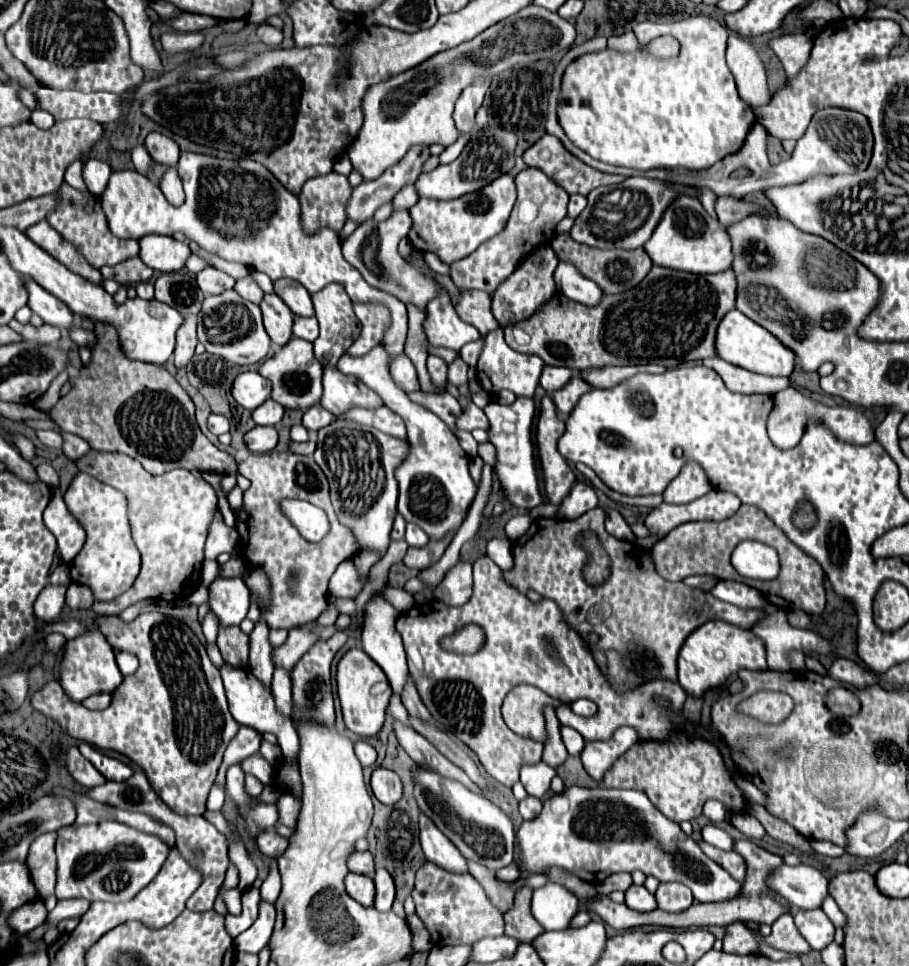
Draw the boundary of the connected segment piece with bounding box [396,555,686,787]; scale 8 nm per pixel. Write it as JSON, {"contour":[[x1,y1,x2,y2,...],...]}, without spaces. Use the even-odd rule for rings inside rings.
{"contour":[[488,555,474,559,472,567,474,595,466,605,448,607,440,605,440,601,414,605,398,617,396,629,404,641,408,669,432,719,468,745,478,755,490,777,506,787,512,787,518,781,522,765,534,765,542,757,544,745,512,733,500,715,504,697,520,683,534,685,552,699,564,701,556,707,560,725,576,729,586,741,608,739,610,733,622,725,634,727,640,739,664,741,670,739,674,729,682,727,674,715,668,715,666,709,654,701,654,697,666,697,672,703,672,711,682,711,686,693,678,683,650,681,624,695,616,695,594,663,592,653,584,641,580,641,580,635,564,623,564,617,554,601,530,601,516,587,508,585,502,575,494,573,494,561],[470,623,484,631,484,645,480,651,474,655,460,655,440,647,442,637,454,635,460,627],[546,645,554,647,554,657,546,653],[580,697,598,705,596,715,580,717,570,709,570,705,566,705]]}

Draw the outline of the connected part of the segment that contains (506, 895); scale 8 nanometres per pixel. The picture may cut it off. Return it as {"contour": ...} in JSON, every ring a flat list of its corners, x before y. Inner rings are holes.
{"contour":[[468,861,468,871,480,881,480,885,484,887,488,899,492,901,492,905,500,913,506,913,506,911,512,909,512,905,514,905,514,893,516,893,516,889,512,887,512,883,498,879,496,871,492,871,488,867,482,867,482,865,474,863,474,861]]}

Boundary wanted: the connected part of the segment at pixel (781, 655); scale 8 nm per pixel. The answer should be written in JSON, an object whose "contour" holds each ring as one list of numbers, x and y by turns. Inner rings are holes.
{"contour":[[774,605,762,609,764,619,752,629,764,643,768,651,768,669,772,671,790,671,788,651,798,649,802,653,820,653,830,655,832,647,828,641,818,637,812,631,796,629,788,623,786,613]]}

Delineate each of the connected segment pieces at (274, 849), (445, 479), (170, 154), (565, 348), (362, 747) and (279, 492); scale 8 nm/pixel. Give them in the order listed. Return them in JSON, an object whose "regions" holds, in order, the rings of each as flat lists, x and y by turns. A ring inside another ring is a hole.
{"regions":[[[266,829,266,831,260,831,258,837,256,837,256,845,258,849,262,847,262,853,268,855,268,857,280,857,286,847,288,847,288,839,284,839,282,835,276,833,276,829]],[[384,347,372,349,364,357,348,357,342,355,338,361,338,369,344,375,352,375,358,381,362,381,366,387,376,391,384,405,398,413,408,429,408,443,410,453,404,459,400,467,396,467,396,481,398,481,398,513,412,521,414,525,420,525,428,533,428,537,440,539,450,529,458,529,462,521,466,519,468,507,474,501,476,485,468,473,468,457,462,451,456,435,440,417,436,417,432,411,420,407,418,403,410,401,408,395,396,387,396,383,390,377,390,357,384,351]],[[150,133,144,141,146,145,146,151,150,153,150,157,160,163,160,165,166,165,166,167,174,167,180,159,180,149,176,145,176,141,172,141,170,137,166,135,160,135,160,133]],[[652,267,634,289,604,295,602,301,592,307,580,305,556,291,556,295,532,317,518,321,518,325,532,337,528,345,518,345,514,341,512,325,504,327,504,339,508,347,518,353,538,355,546,365,582,371,580,377,588,381,588,385,608,389,634,373,662,375,670,367,678,367,682,361,698,361,716,355,716,325,724,313,734,309,734,303,736,277,730,269,716,275,694,275],[584,369,588,371,584,373]],[[356,741,356,757,362,767,372,767,376,761,376,751,368,741]],[[270,451,270,453,262,453,262,455,250,453,250,457,238,465,238,473,250,479,250,487,248,487,248,491,244,491,242,507,234,511,238,533,240,533,238,515,246,513,246,529,240,535,240,553,242,553,244,561,250,563,250,569,264,569,264,573,268,575,268,581,270,581,270,599,262,601,258,595,254,595,250,591,250,601,258,605,260,613,264,613,264,619,272,629,276,629,276,627,292,629,292,627,296,627,300,623,318,619,318,615,326,609,328,579,336,571,338,563,342,563,344,559,354,557,358,553,358,545,356,545,352,533,348,533,348,529,344,529,344,525,340,525,336,521,336,513,332,513,332,505,330,505,330,497,328,497,328,481,324,477,322,469,316,465,316,461,312,461,312,457,296,455,296,453,290,453,290,451,282,451,282,453],[286,497,288,499,304,499,304,501,308,501,312,505,318,505,320,509,326,511,328,521,330,521,330,531,322,541,310,543,310,541,302,539,300,533,296,531,296,527,280,513,278,501,286,499]]]}

